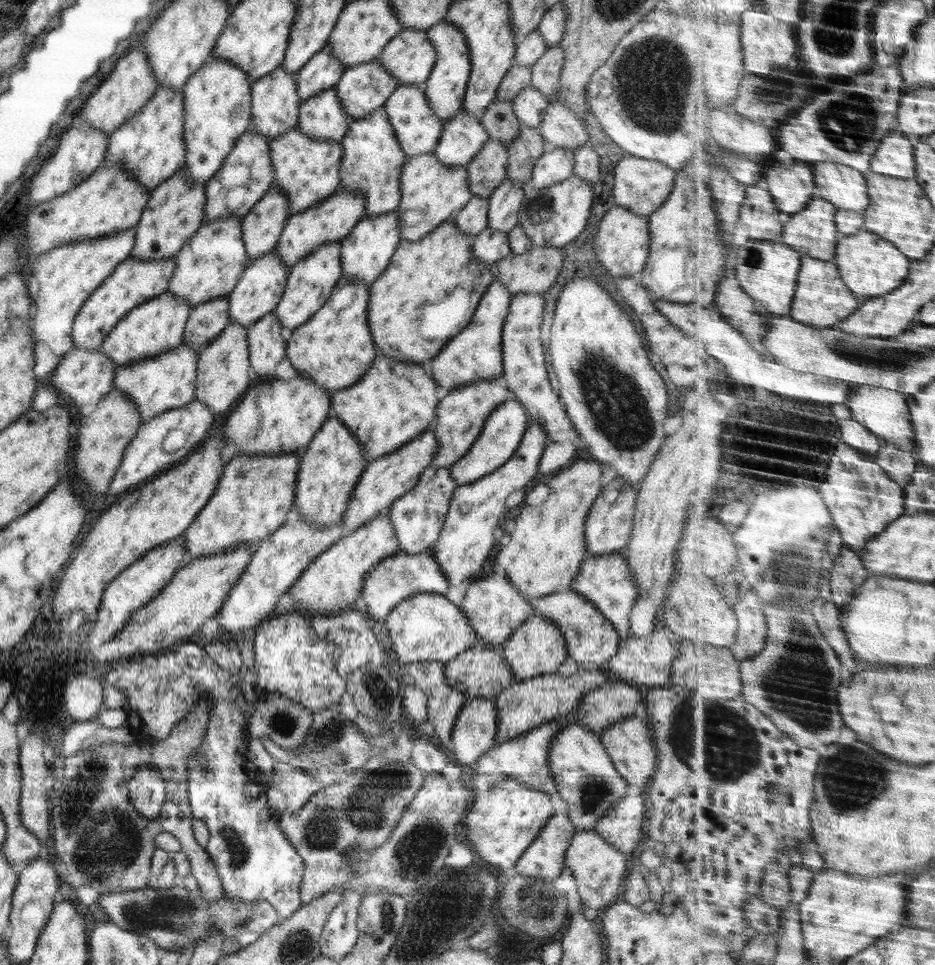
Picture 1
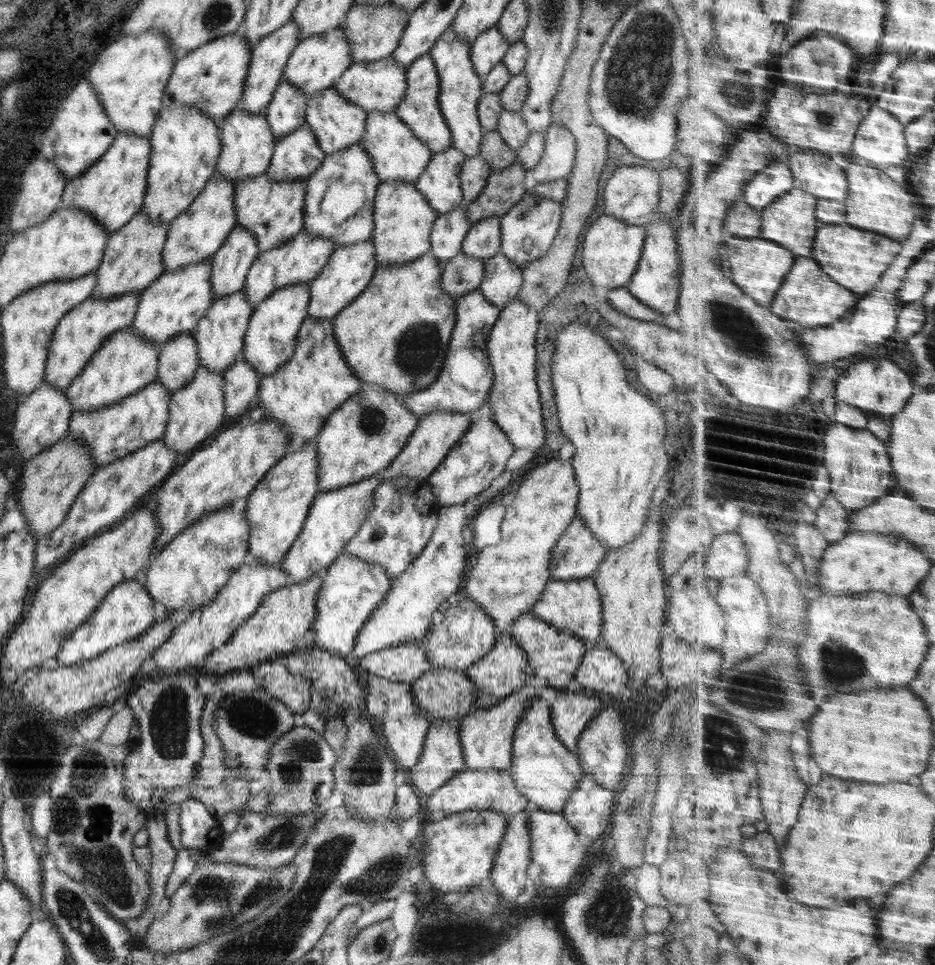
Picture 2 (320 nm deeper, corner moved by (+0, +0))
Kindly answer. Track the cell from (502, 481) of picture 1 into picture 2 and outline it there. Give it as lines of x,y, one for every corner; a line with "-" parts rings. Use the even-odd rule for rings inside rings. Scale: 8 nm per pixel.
482,494
464,504
440,507
438,525
424,550
398,578
391,582
385,597
376,605
374,612
360,628
353,652
356,659
360,660
370,653
398,647
402,643
424,641
433,626
434,612
438,611
440,604
449,596
461,590
466,557
472,552
465,549
462,530
468,525
468,518
473,518
477,513
476,508
482,504
480,495

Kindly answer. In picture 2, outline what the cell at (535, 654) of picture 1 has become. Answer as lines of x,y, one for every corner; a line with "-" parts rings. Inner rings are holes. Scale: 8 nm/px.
511,632
498,633
495,646
482,659
471,664
465,671
466,677
476,687
474,708
488,708
521,687
527,686
531,677
528,668
528,655
518,647
518,643
512,639

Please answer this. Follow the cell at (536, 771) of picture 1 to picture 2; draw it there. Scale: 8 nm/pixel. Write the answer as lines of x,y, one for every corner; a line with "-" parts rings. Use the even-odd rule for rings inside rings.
464,768
453,776
444,786
433,790
424,798
423,810
426,813
442,812
454,815
456,812
488,810
516,816
526,810
529,800
515,787
508,768

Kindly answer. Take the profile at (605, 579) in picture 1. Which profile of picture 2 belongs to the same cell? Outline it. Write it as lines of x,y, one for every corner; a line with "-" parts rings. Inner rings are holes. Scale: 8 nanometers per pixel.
592,577
548,581
530,613
534,614
536,619
542,619
544,623
560,631
568,631
576,639
584,641
588,651
598,647
600,636
602,636
602,624
604,624
604,609
602,609
599,590

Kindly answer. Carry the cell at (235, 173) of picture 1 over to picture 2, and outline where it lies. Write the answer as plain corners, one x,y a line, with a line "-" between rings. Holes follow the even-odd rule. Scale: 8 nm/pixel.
222,175
212,176
199,195
184,212
181,212
170,223
167,232
167,241
162,249
161,262
164,273
180,270
190,265
202,263
211,259
213,254
224,244
230,231
238,224
236,207
234,207
234,187
232,182

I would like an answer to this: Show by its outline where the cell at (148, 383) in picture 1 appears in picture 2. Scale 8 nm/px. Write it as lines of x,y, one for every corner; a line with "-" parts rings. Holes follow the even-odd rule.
155,380
135,394
125,396
119,402
104,408
74,411
69,420
67,434
79,438
89,448
94,457
93,462
98,467
106,466
156,439
164,438
163,434
169,419
170,396
172,392
169,392
159,380

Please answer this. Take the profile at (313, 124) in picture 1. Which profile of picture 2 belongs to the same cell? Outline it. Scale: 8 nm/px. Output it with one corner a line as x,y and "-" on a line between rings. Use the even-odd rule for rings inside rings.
305,122
298,129
276,141
268,177
274,182
300,180
312,175
326,158
316,134

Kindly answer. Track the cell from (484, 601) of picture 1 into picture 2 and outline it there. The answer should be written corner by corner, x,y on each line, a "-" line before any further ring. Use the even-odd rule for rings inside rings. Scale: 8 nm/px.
470,598
461,601
458,607
450,608
442,622
438,626
431,627
423,644
426,648
426,657
433,664
432,668
443,666
450,670
464,672
494,648
497,636
494,621

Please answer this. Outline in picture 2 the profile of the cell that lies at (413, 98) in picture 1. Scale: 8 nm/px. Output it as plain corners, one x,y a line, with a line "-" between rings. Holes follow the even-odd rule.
395,111
368,112
365,122
365,133
360,144
374,165
376,177
382,182
415,182
422,175
432,160
433,153
420,139
416,139
412,131
400,120

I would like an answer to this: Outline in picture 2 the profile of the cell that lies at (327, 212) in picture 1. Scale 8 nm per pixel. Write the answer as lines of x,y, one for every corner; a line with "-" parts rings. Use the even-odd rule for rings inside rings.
302,230
286,243
260,253
253,260
254,264
250,266
243,288
245,298
248,299
250,306
256,307
259,302
262,302
274,291
280,290
289,284
311,282
320,275
335,248
336,244
331,240
321,236
312,236

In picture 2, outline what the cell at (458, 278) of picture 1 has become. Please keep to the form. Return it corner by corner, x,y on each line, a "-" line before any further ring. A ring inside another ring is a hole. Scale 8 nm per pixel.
429,250
426,254
423,254
412,263
406,263
406,265
394,265
390,268
384,266
378,266
372,276
372,280
368,283
368,286
346,307
344,307
333,319
331,323
333,326
334,336
337,343
340,345
343,357
349,364
353,374
356,378
359,378
361,382
367,386
369,383
374,384
376,387
381,387
383,390
389,390
393,394
408,394
412,392
418,392
424,390
427,386
430,386
440,374
441,368
444,364
445,356
447,355
447,348
452,336
453,326
455,325
455,299
450,296
448,292
444,292
441,289
440,280
442,280
442,263
433,256
432,251

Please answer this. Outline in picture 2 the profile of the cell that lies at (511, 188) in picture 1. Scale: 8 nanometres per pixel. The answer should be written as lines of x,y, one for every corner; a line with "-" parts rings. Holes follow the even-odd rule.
493,216
471,223
464,237
461,252
474,258
487,259
499,253
501,245
501,219

